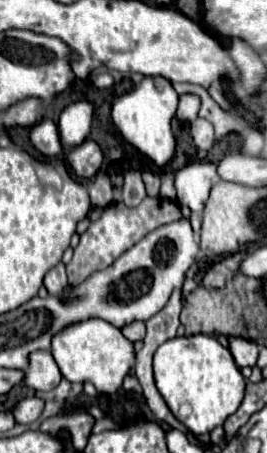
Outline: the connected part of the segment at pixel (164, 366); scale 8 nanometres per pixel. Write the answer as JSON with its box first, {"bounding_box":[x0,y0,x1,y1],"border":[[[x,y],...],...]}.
{"bounding_box":[153,335,245,435],"border":[[[211,335],[175,337],[165,341],[155,353],[153,371],[157,389],[163,393],[167,407],[195,435],[211,433],[215,427],[223,425],[243,401],[245,377],[235,365],[229,349]]]}

